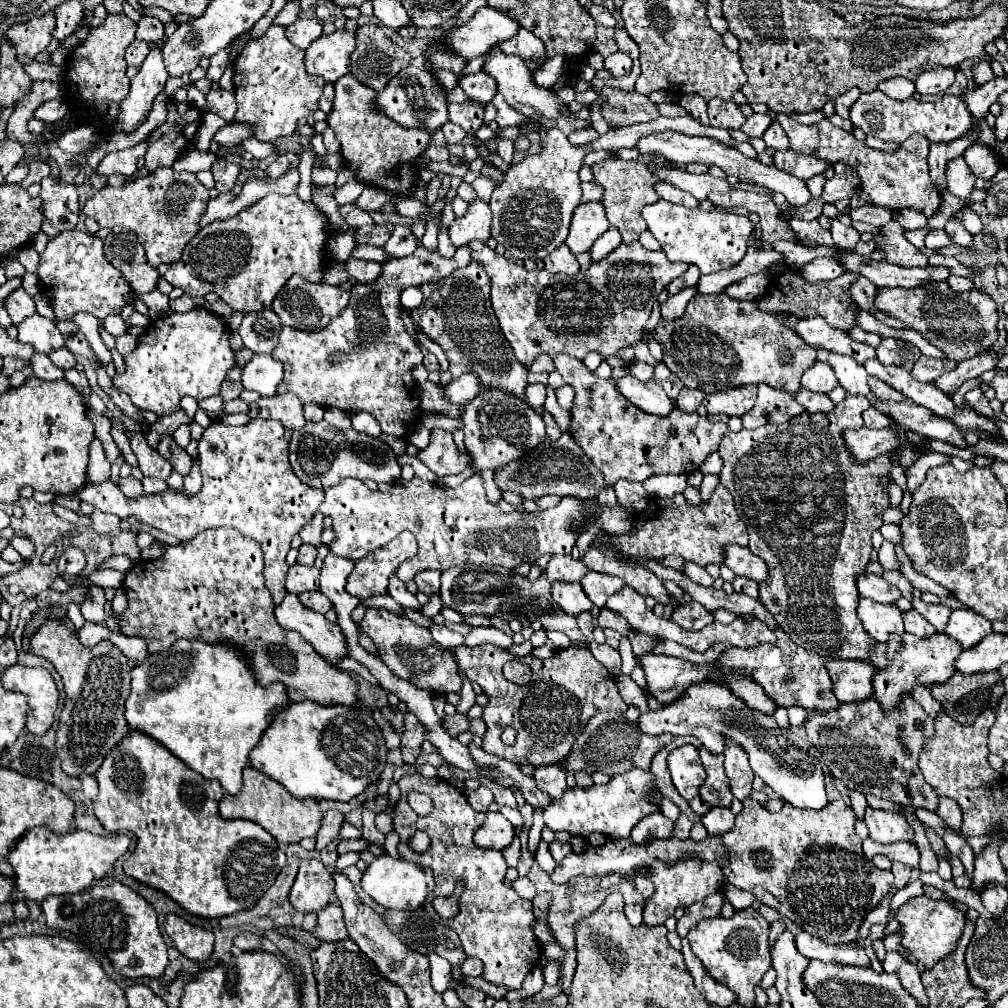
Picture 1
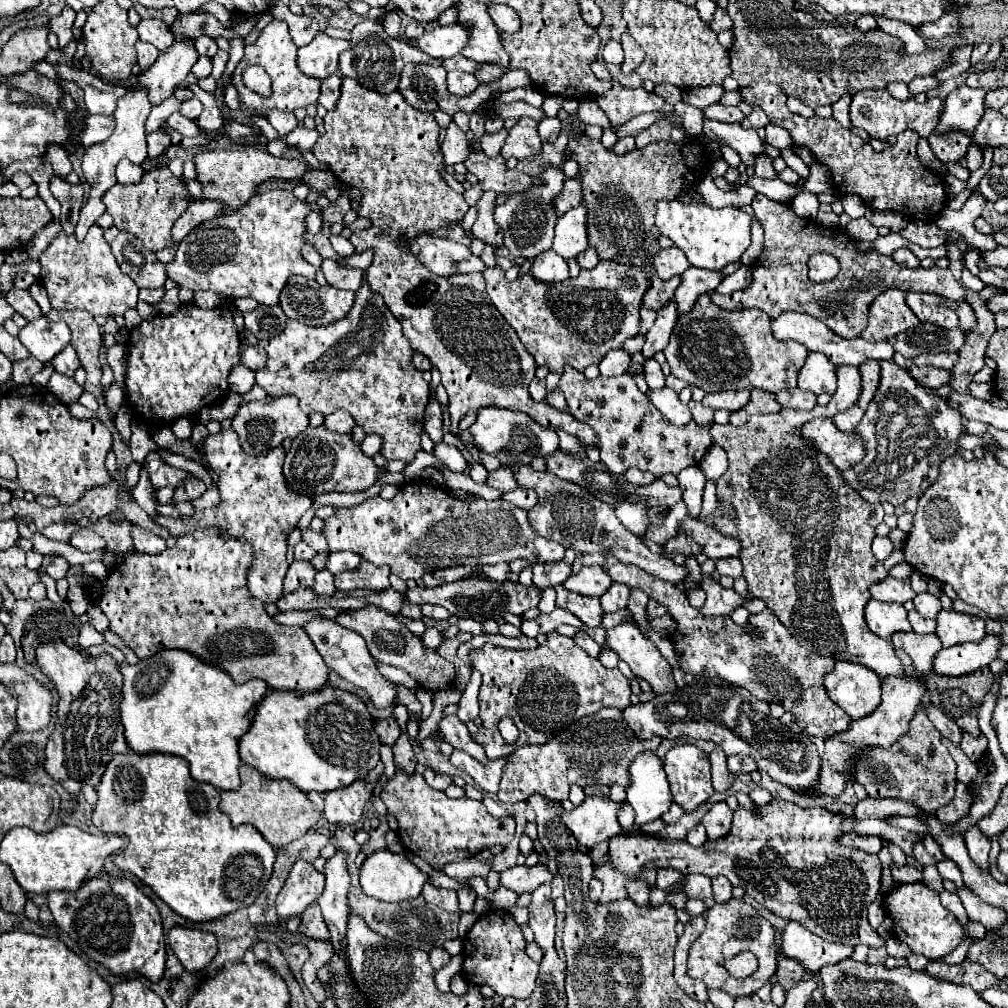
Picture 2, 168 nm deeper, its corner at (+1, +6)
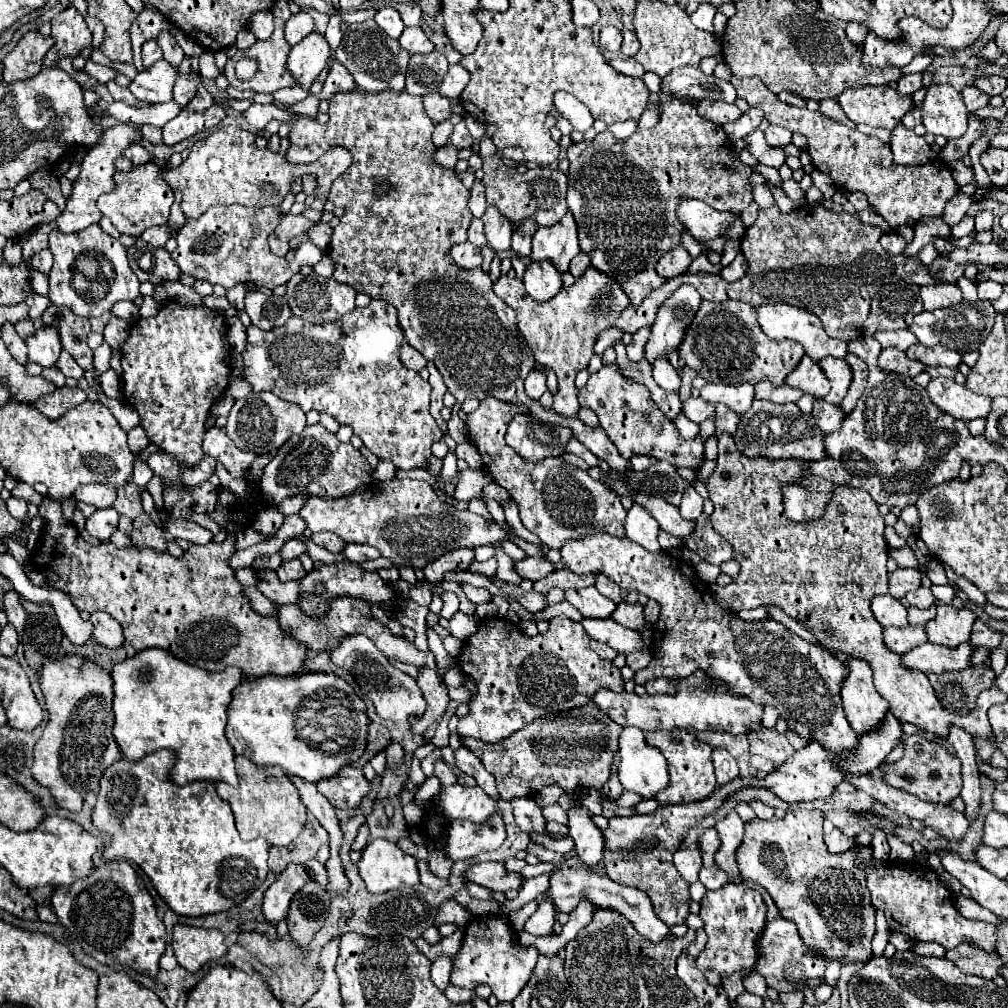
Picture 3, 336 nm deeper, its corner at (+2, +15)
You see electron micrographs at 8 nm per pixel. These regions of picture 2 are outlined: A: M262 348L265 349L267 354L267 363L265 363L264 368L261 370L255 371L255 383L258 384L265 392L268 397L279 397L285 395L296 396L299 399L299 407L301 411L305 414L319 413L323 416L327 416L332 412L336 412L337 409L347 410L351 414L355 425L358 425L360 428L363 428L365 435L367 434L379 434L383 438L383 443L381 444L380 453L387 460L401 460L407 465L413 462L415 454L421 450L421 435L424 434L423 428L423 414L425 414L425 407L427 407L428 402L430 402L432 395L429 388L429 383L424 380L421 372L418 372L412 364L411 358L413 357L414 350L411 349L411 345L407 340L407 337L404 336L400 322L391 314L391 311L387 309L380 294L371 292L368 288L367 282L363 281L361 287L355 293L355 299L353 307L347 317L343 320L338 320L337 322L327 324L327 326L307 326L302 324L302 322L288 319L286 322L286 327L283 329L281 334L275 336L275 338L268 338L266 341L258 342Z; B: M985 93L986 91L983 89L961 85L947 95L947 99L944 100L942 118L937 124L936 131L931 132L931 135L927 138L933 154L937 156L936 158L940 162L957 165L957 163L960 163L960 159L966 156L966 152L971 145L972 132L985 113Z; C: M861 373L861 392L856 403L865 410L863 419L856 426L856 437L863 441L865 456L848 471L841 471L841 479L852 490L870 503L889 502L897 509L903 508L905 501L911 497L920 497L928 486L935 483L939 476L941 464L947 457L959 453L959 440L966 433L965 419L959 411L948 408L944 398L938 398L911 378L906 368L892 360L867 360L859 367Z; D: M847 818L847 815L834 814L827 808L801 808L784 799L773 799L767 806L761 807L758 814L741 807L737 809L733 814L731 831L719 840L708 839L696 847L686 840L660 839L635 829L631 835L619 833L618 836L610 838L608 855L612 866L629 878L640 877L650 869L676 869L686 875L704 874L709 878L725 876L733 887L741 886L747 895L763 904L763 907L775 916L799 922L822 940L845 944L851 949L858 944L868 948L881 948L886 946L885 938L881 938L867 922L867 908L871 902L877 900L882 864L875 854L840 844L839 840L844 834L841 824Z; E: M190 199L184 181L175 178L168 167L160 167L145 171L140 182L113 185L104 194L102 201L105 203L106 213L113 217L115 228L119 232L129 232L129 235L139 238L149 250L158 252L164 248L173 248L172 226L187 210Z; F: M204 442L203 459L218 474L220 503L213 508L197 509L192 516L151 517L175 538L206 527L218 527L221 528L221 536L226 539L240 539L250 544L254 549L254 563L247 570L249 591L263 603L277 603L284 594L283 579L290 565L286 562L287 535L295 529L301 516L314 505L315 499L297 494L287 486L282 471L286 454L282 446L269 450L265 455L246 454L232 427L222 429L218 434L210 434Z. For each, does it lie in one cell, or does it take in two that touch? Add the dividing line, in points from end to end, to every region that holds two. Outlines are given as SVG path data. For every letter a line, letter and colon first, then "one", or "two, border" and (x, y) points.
A: one
B: two, border (936, 131), (942, 133), (951, 129), (958, 129), (971, 135)
C: two, border (878, 360), (879, 379), (873, 396), (866, 405), (866, 409)
D: one
E: one
F: one

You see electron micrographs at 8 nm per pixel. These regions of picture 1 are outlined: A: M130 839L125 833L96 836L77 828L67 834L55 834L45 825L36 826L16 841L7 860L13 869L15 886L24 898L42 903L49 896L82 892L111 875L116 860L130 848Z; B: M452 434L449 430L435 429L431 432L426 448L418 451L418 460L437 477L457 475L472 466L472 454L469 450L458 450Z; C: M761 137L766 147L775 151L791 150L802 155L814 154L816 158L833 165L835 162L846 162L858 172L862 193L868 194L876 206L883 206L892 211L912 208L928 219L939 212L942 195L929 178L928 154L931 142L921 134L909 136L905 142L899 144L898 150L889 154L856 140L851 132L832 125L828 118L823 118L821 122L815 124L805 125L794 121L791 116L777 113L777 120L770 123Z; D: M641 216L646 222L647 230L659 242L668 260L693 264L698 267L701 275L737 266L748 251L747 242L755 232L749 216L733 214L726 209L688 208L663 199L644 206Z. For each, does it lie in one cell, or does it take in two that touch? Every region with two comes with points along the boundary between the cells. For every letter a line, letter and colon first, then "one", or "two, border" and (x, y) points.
A: one
B: one
C: two, border (777, 120), (788, 138), (788, 147), (790, 149)
D: one

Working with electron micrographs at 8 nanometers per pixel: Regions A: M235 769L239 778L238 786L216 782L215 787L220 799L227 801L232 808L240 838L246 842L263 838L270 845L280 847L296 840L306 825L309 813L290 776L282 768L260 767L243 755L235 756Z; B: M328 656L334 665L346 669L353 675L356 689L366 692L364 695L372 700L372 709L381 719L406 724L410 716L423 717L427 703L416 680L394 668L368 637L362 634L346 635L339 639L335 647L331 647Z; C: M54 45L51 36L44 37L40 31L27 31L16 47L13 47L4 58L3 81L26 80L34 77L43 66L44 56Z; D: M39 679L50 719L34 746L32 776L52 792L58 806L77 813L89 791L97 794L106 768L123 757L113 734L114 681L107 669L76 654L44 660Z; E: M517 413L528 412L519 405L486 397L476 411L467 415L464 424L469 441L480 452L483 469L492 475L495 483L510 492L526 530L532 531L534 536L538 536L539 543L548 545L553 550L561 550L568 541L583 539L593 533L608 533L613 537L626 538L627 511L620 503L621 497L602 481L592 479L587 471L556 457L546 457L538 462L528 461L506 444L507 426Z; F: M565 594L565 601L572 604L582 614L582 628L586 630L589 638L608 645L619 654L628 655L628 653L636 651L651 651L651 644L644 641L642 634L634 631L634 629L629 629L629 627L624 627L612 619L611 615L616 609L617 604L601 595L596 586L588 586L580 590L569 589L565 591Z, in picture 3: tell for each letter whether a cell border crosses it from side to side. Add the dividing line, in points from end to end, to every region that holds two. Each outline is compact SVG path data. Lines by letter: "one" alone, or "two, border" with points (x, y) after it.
A: one
B: one
C: one
D: one
E: one
F: two, border (610, 617), (596, 617), (583, 618)

